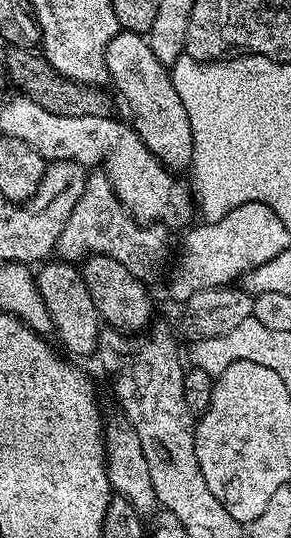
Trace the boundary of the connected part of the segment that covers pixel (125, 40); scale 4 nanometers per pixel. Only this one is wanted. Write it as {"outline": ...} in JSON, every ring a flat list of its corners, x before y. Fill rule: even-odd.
{"outline":[[120,30,107,45,105,64,110,82,129,107,133,115,132,126,144,145,167,169,186,170,193,162,194,145,187,109,175,91,175,85,169,77,170,70,155,57,148,40,134,31]]}

